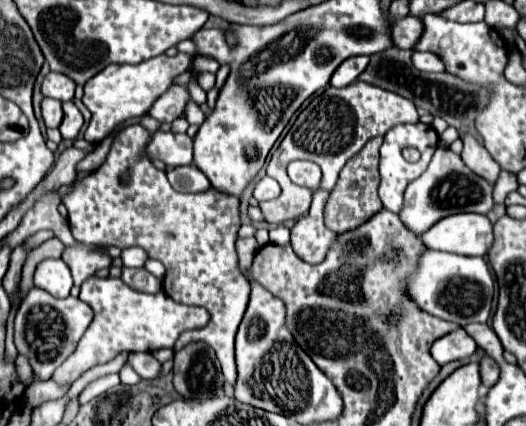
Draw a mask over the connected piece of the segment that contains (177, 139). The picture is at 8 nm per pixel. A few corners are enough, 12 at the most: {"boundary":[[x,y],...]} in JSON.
{"boundary":[[155,131],[145,147],[149,159],[167,167],[193,163],[187,135]]}

